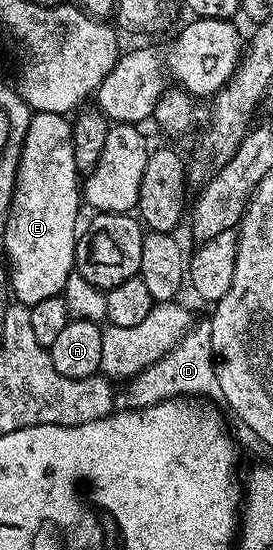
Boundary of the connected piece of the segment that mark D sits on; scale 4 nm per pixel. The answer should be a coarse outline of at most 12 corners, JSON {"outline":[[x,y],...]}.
{"outline":[[209,320],[125,382],[117,404],[219,396]]}

